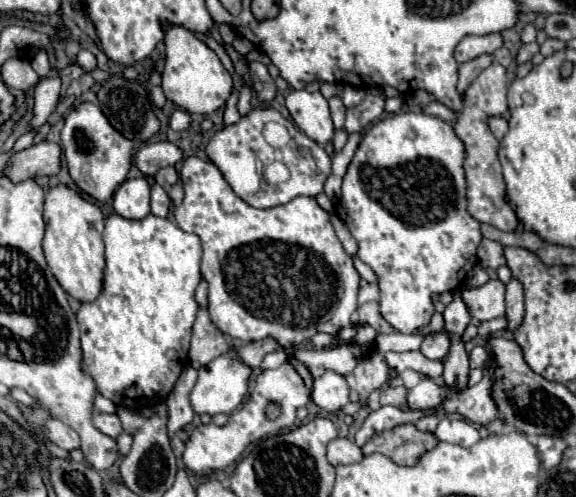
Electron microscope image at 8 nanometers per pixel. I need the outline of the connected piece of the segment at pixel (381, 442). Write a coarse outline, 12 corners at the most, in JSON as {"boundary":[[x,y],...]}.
{"boundary":[[414,425],[376,433],[362,453],[414,465],[438,439]]}

